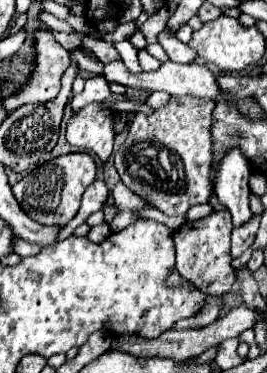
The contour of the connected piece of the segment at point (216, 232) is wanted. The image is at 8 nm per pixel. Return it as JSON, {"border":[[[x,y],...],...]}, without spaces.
{"border":[[[224,209],[224,211],[214,211],[214,215],[208,215],[200,221],[188,221],[174,231],[176,269],[180,269],[180,275],[192,281],[194,287],[198,287],[202,293],[226,295],[228,291],[232,291],[232,285],[236,281],[232,269],[232,255],[230,255],[232,227],[234,227],[232,215],[230,211]]]}

